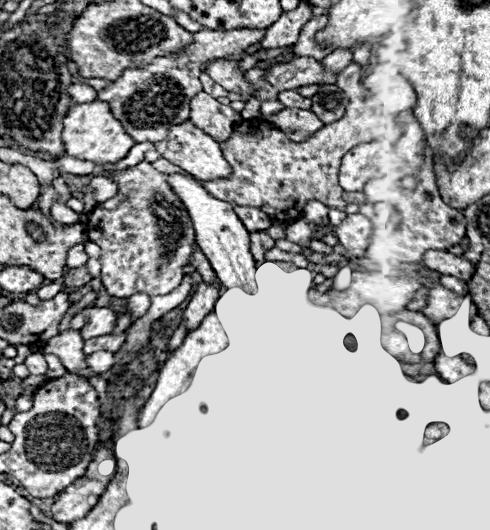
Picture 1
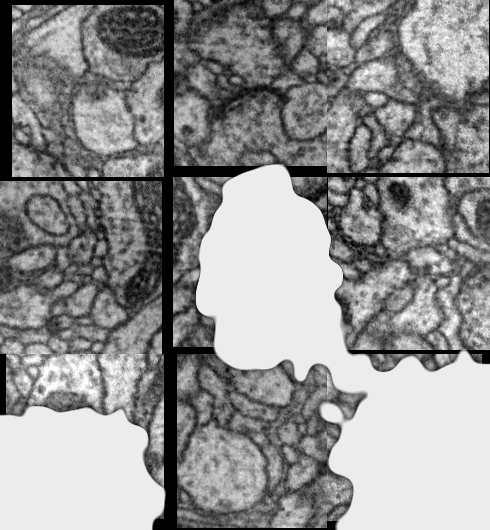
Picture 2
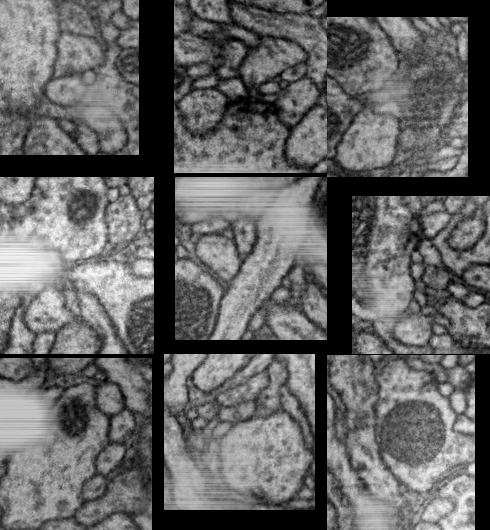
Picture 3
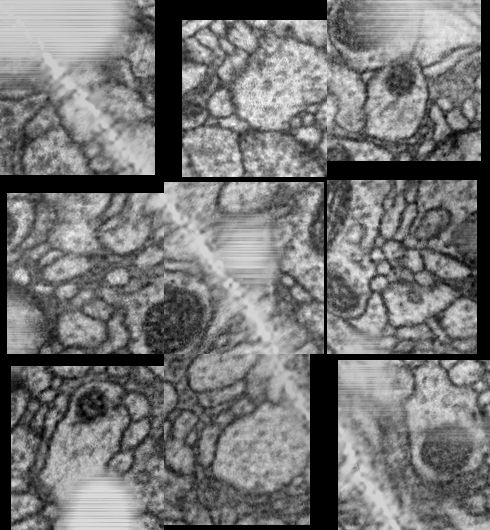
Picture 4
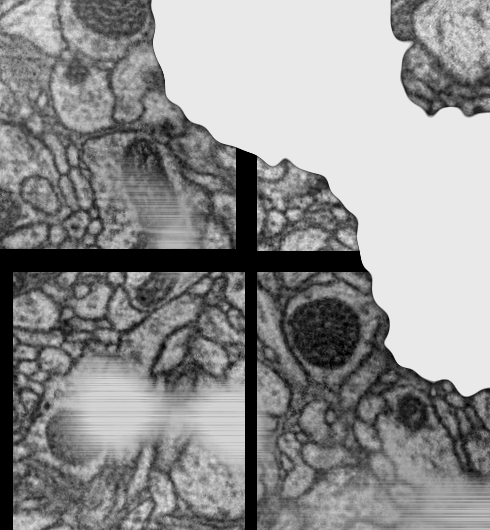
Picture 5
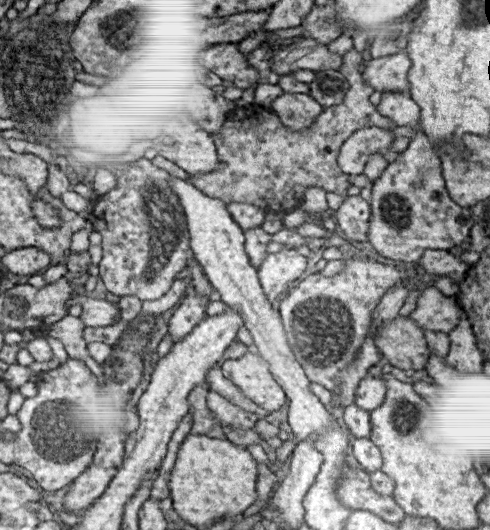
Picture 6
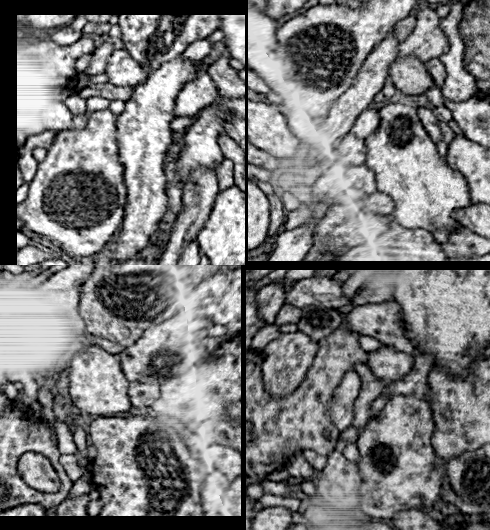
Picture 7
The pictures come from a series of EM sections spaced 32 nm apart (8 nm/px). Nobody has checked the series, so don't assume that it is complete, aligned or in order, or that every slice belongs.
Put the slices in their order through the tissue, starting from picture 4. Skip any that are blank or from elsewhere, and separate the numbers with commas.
4, 5, 2, 7, 3, 6, 1

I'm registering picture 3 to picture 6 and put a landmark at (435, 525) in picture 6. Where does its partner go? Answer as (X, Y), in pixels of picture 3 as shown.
(42, 529)

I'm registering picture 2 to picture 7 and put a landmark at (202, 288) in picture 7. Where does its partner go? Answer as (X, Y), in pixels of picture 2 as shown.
(215, 36)

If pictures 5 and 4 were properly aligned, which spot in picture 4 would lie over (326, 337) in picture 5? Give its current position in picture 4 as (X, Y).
(164, 324)

